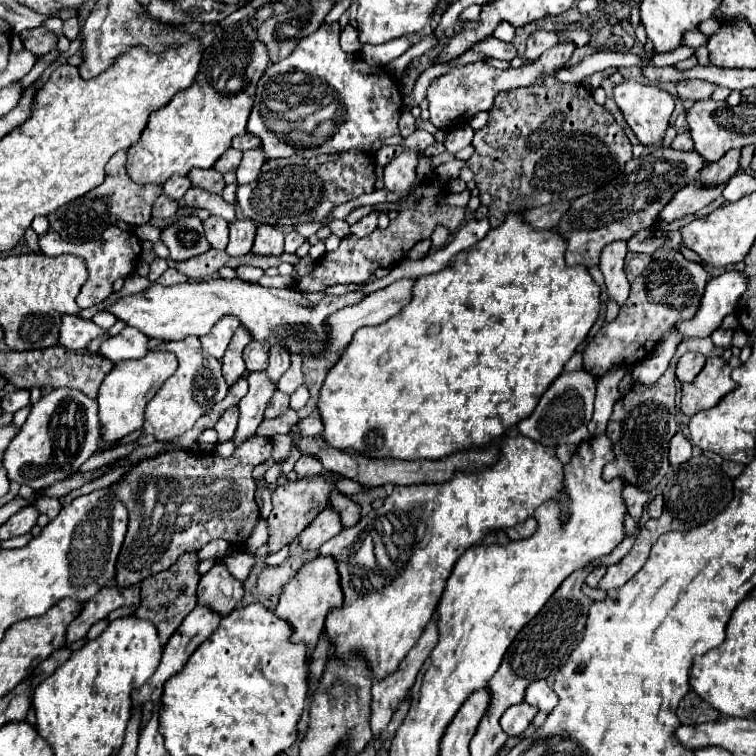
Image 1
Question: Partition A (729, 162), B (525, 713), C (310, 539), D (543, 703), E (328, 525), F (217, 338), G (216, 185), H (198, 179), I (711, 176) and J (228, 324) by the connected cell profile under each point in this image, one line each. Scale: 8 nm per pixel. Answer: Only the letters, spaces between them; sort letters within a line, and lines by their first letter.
A I
B
C E
D
F J
G H

